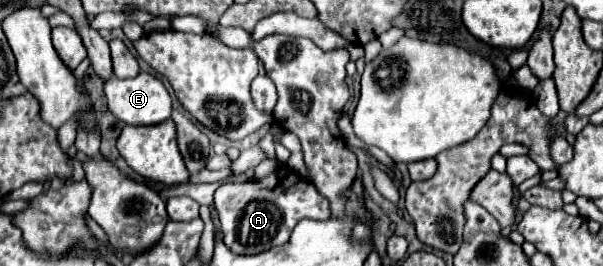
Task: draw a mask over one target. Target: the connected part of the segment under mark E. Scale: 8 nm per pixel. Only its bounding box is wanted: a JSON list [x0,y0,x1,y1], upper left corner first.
[105,71,171,125]

